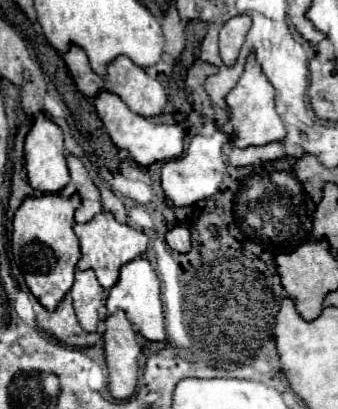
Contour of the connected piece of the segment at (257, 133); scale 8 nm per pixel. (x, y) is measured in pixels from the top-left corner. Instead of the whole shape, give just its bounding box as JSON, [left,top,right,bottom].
[226,54,286,148]

